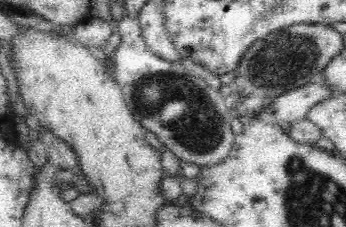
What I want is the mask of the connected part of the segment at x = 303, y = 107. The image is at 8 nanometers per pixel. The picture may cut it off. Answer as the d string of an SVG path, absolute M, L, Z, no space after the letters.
M314 82L277 95L272 98L270 108L277 119L292 124L305 118L314 105L330 96L329 86Z

